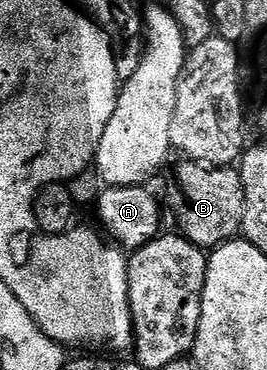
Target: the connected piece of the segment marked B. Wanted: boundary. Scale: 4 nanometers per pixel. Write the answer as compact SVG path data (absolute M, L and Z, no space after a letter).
M233 168L189 169L193 170L182 176L181 183L170 188L169 206L177 217L180 237L192 246L209 252L238 237L238 220L241 216L238 171Z

